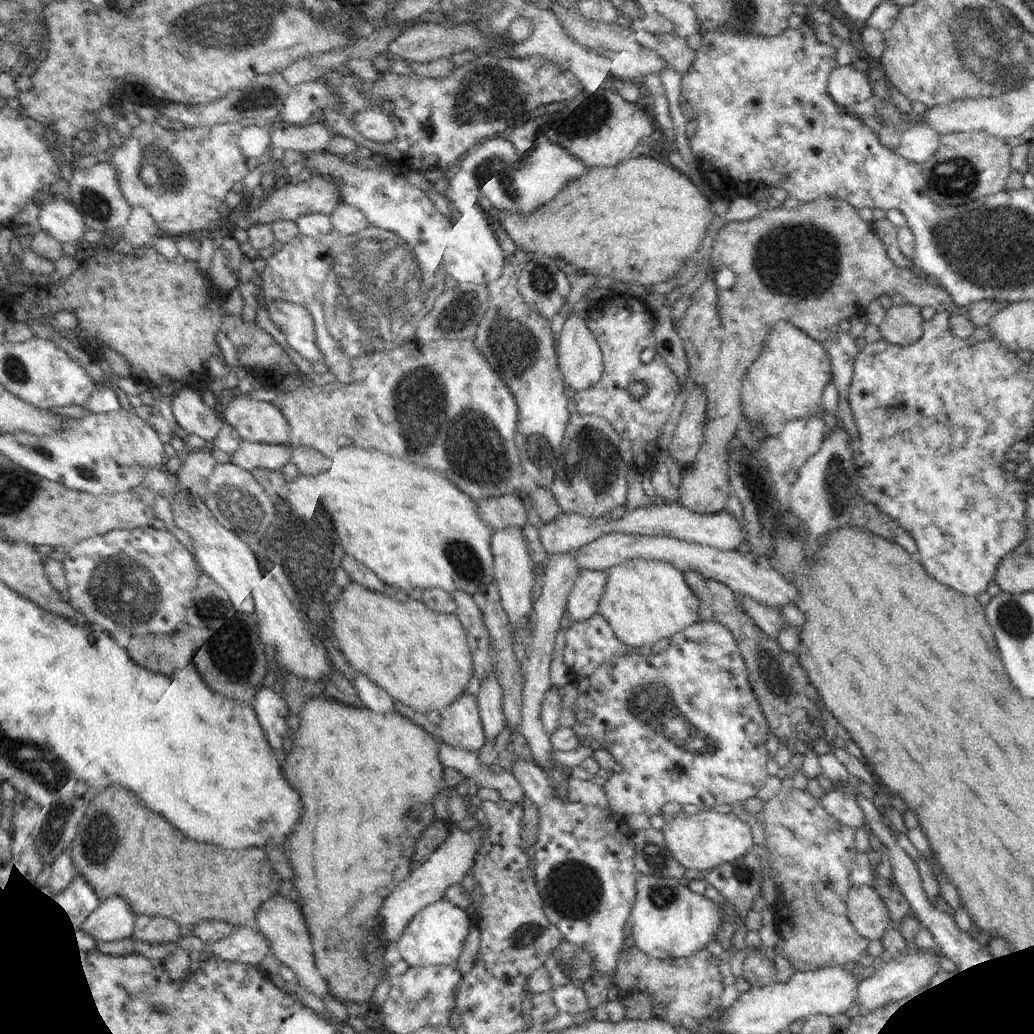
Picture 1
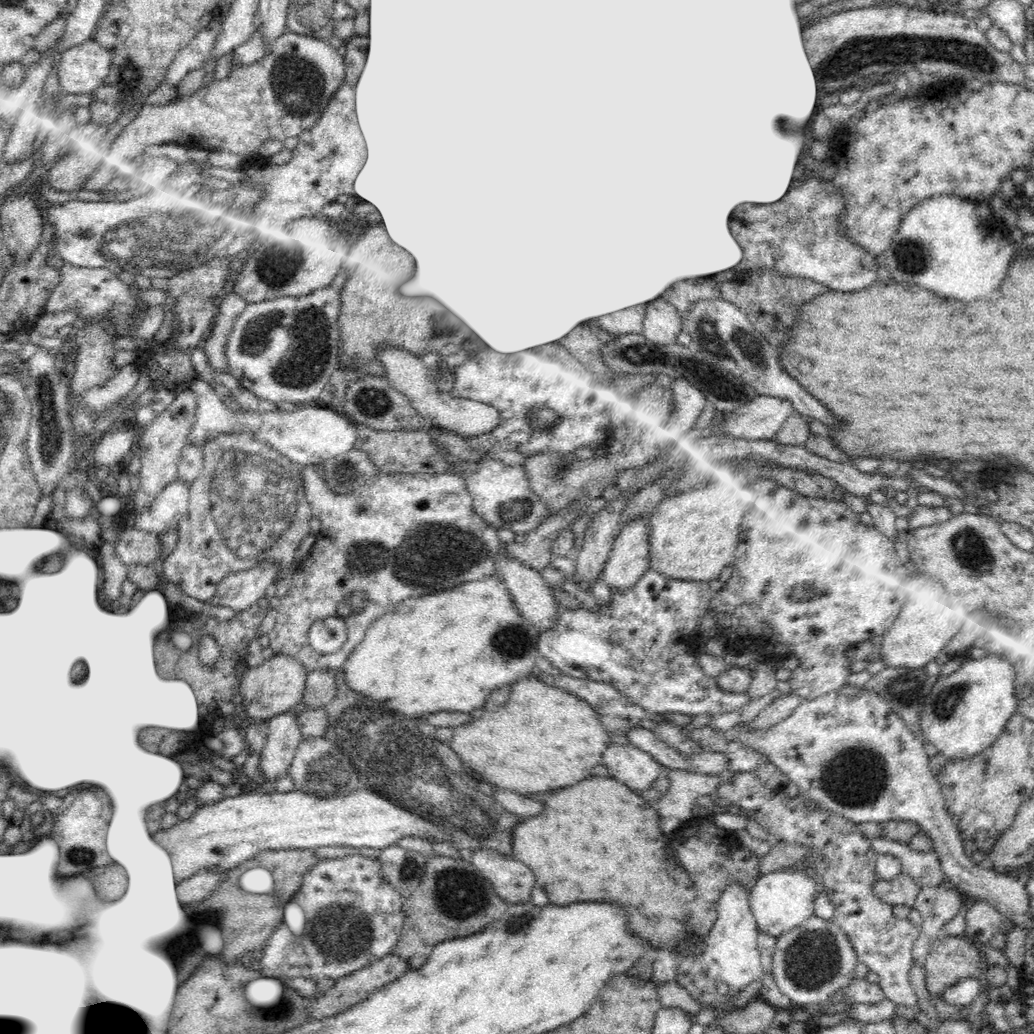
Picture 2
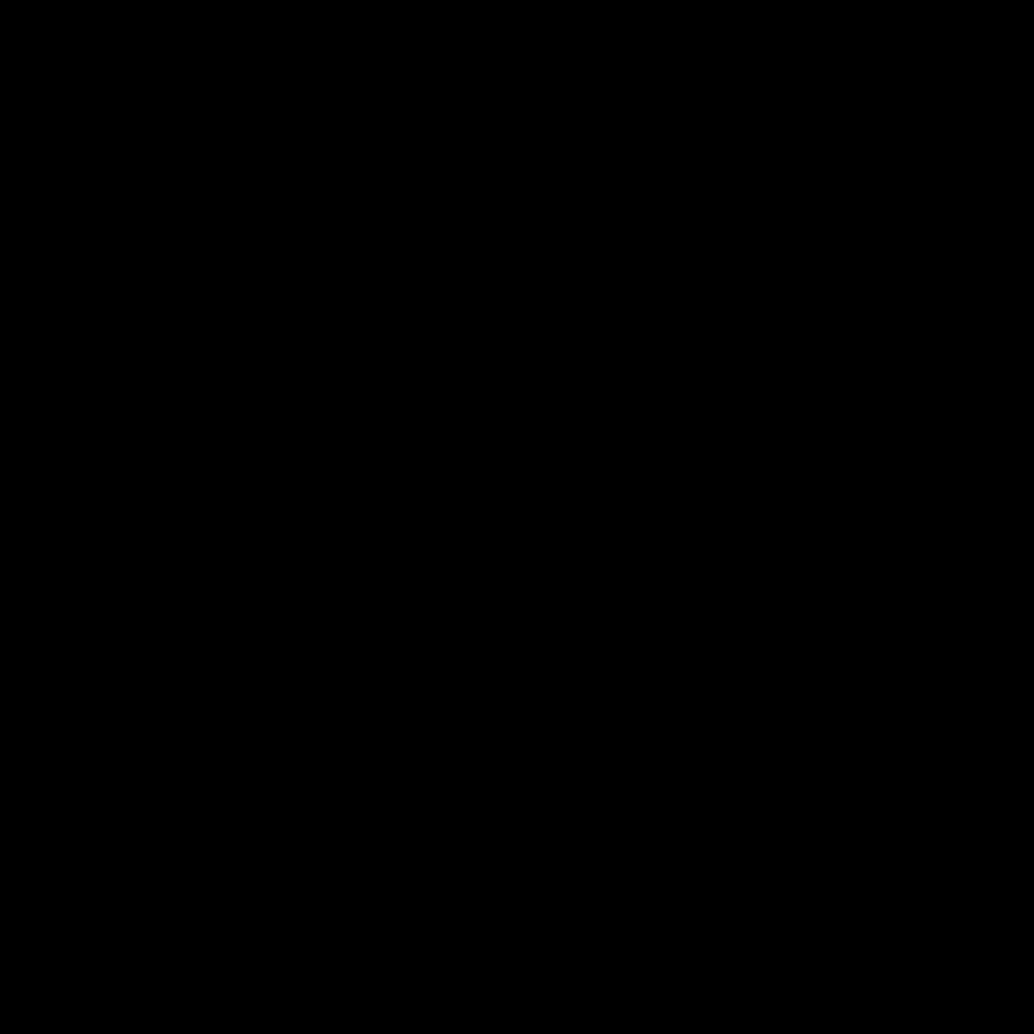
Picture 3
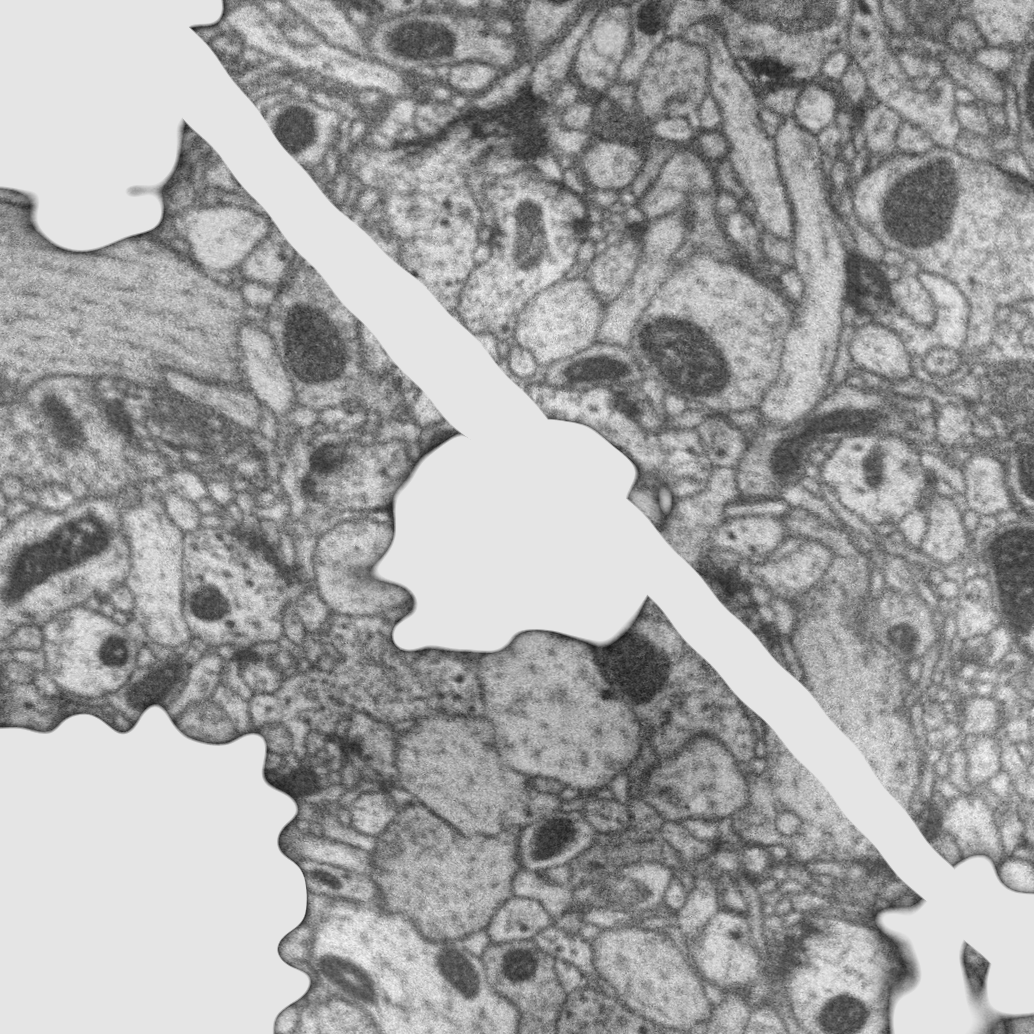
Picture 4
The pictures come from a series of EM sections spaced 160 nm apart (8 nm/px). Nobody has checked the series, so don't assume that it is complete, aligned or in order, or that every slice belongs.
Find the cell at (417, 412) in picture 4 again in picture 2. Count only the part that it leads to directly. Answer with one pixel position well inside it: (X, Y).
(689, 400)

